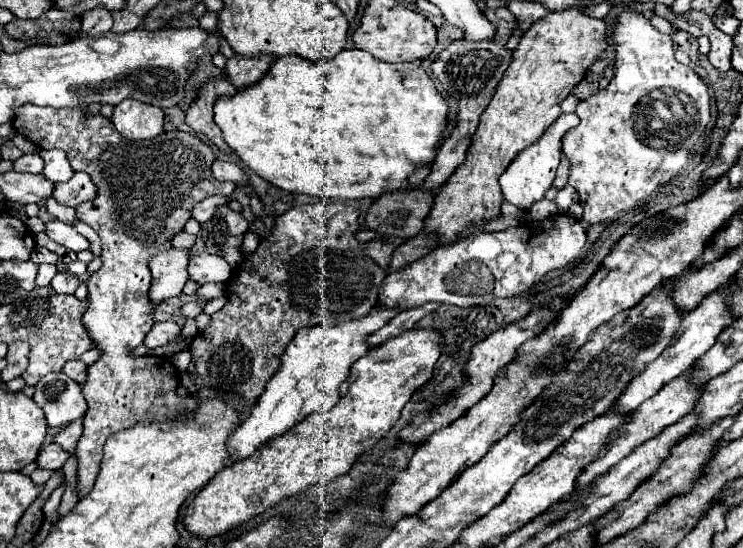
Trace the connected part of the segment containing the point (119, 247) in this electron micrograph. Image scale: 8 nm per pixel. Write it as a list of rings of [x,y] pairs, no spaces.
[[[24,104],[16,108],[12,126],[16,134],[24,136],[26,140],[34,142],[42,148],[62,148],[68,154],[70,166],[74,170],[82,170],[90,174],[94,180],[98,194],[94,200],[82,204],[76,208],[76,218],[86,222],[102,240],[102,268],[94,274],[90,274],[86,286],[88,286],[88,308],[82,316],[82,324],[88,330],[94,346],[100,350],[100,358],[88,366],[88,378],[82,386],[84,398],[88,402],[88,412],[84,416],[84,430],[76,444],[76,458],[78,458],[78,474],[76,474],[76,492],[78,498],[92,492],[94,480],[96,480],[96,462],[102,460],[102,446],[108,436],[114,432],[132,428],[134,424],[142,420],[150,422],[166,422],[170,418],[178,418],[182,414],[192,414],[196,410],[196,400],[192,396],[178,398],[176,388],[180,384],[180,376],[172,360],[164,356],[134,356],[132,350],[138,348],[144,342],[146,332],[154,324],[154,304],[150,300],[150,270],[148,260],[164,252],[172,246],[174,234],[178,234],[186,220],[190,218],[192,208],[208,198],[208,196],[230,196],[236,188],[236,184],[220,182],[212,176],[212,162],[214,152],[208,144],[204,144],[200,138],[188,134],[188,132],[162,132],[160,136],[152,140],[126,140],[120,136],[120,132],[114,128],[114,124],[100,116],[86,116],[84,106],[82,108],[40,108],[32,104]]]

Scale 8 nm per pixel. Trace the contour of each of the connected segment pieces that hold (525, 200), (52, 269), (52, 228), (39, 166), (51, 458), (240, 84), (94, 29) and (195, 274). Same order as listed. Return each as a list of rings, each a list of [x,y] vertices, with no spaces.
[[[560,114],[552,126],[546,128],[546,132],[534,142],[530,148],[522,150],[510,163],[506,171],[500,176],[499,183],[502,189],[504,200],[510,204],[516,204],[518,208],[530,208],[534,202],[542,200],[546,190],[552,186],[556,168],[560,164],[562,156],[562,136],[566,130],[574,128],[578,124],[578,116],[572,114]]]
[[[40,264],[36,286],[48,286],[50,280],[54,278],[54,274],[56,274],[56,266],[54,264]]]
[[[50,220],[44,224],[44,232],[50,240],[58,242],[60,246],[72,250],[72,252],[82,252],[82,250],[88,250],[90,248],[90,242],[80,236],[70,224],[64,224],[60,220]]]
[[[38,152],[34,154],[24,154],[14,162],[16,172],[30,172],[30,174],[42,174],[44,170],[44,160],[40,158]]]
[[[56,442],[44,446],[40,450],[40,456],[36,460],[38,468],[48,468],[48,470],[60,470],[64,466],[64,462],[70,458],[70,454]]]
[[[234,54],[228,62],[226,62],[226,78],[236,86],[236,90],[242,90],[246,86],[256,84],[270,68],[272,64],[272,56],[260,56],[260,58],[246,58],[246,56],[238,56]]]
[[[92,8],[82,18],[82,32],[86,32],[88,36],[106,34],[110,32],[110,28],[112,28],[112,16],[110,12],[106,12],[106,8]]]
[[[198,254],[190,258],[188,274],[190,274],[190,280],[196,280],[200,284],[226,282],[232,274],[232,268],[216,254]]]

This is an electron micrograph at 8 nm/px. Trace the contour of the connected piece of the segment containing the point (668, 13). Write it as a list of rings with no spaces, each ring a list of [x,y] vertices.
[[[658,3],[656,4],[656,8],[654,8],[654,12],[656,12],[658,16],[668,18],[676,28],[686,30],[686,32],[690,32],[690,34],[694,34],[694,36],[706,34],[708,38],[712,38],[712,34],[716,32],[716,26],[714,26],[714,22],[712,22],[712,18],[710,18],[704,10],[700,10],[700,12],[692,12],[692,10],[690,10],[690,12],[686,12],[686,14],[674,14],[670,7]]]

